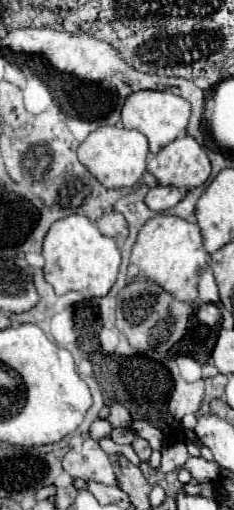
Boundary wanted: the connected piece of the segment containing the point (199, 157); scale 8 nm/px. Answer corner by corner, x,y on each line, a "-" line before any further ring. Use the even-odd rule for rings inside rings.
185,134
169,142
159,154
149,156
147,170
161,186
191,190
205,184
211,174
211,164
197,140

